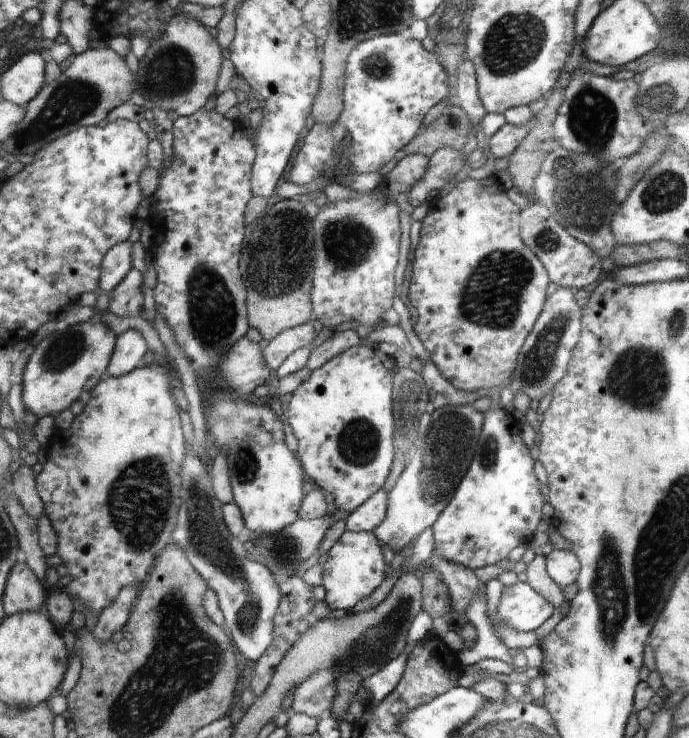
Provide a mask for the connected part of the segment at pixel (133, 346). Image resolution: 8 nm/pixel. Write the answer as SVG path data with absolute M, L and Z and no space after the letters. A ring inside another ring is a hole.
M134 328L126 330L116 338L115 356L107 368L109 376L123 376L140 366L148 352L147 344L140 332Z

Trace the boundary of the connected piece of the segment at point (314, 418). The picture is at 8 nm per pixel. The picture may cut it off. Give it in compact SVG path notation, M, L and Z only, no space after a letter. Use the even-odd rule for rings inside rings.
M361 344L338 354L326 365L315 369L290 395L288 422L298 439L296 456L303 462L308 479L323 492L334 497L337 509L348 514L367 503L385 486L391 472L395 449L393 446L394 416L392 413L392 376L396 360L374 346Z

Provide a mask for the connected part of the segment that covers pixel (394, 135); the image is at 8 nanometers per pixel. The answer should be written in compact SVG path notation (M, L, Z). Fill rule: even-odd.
M387 34L372 37L358 44L351 52L346 66L344 108L339 120L331 125L314 123L311 131L302 138L304 144L293 159L288 180L300 186L324 190L333 183L342 183L343 175L370 173L390 162L422 128L426 112L436 106L448 92L446 72L440 70L436 56L422 48L421 42L408 39L404 34ZM346 140L349 143L343 145Z

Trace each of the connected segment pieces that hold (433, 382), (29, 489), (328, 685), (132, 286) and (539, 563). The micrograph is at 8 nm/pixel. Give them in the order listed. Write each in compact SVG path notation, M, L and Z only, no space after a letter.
M424 361L423 380L429 389L429 402L437 409L445 405L470 405L478 399L477 393L468 393L456 389L433 364L432 361Z
M26 465L20 466L14 474L11 474L11 482L13 496L17 499L17 502L25 509L26 514L38 522L45 514L45 509L35 490L32 468Z
M318 671L295 688L292 707L294 713L316 716L329 712L335 697L337 678L330 671Z
M134 267L112 291L108 311L118 317L135 317L143 309L143 275Z
M536 555L531 564L527 565L522 579L525 580L540 596L543 596L555 608L564 602L560 585L547 572L547 558Z

